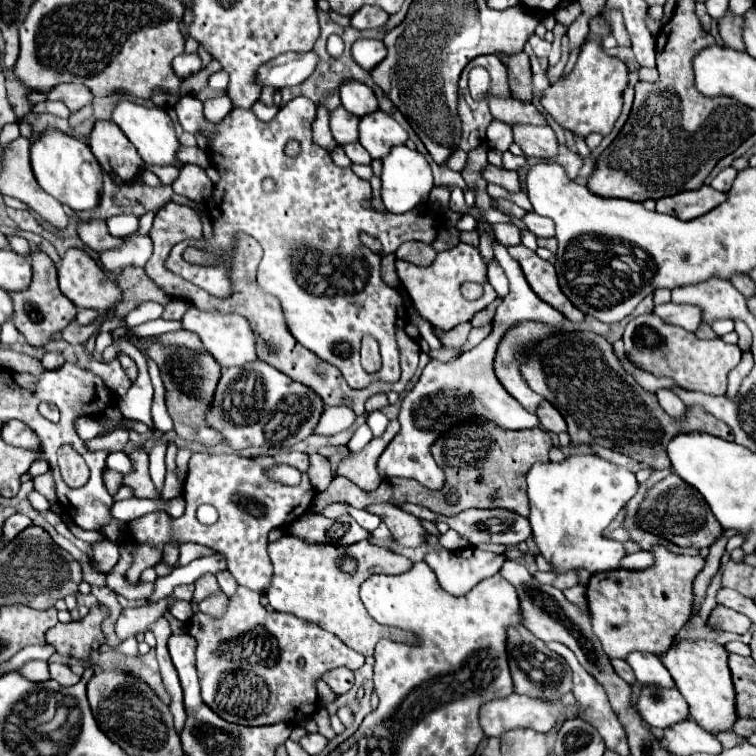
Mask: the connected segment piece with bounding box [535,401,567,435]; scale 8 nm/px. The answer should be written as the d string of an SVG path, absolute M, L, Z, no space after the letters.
M543 401L543 403L541 403L541 409L537 409L535 413L537 413L543 429L547 429L547 431L551 431L551 433L557 433L557 435L567 431L567 423L565 423L563 415L561 415L549 401Z

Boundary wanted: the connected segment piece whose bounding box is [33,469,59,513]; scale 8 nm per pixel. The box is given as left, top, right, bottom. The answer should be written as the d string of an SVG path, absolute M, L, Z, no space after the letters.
M49 469L47 473L33 478L34 489L45 495L51 503L51 509L55 513L59 513L59 499L57 499L57 491L55 491L55 481L53 481L53 471Z

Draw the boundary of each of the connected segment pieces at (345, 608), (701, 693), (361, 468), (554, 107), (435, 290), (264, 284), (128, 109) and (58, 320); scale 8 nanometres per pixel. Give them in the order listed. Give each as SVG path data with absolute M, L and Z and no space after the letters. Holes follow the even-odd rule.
M283 535L279 541L269 543L269 557L273 563L273 579L267 587L269 605L275 611L293 613L301 619L309 619L329 633L337 635L347 647L363 653L373 655L373 647L379 639L393 639L413 643L413 635L395 637L393 627L383 627L371 619L367 609L359 599L359 585L365 577L385 571L399 575L409 569L409 559L401 557L387 547L373 545L369 541L359 541L347 547L335 545L309 545L297 537Z
M681 641L673 643L671 649L661 657L663 665L669 669L675 687L681 691L685 701L689 703L691 719L709 733L731 731L737 717L735 707L735 687L731 679L731 671L727 665L727 651L723 645L713 641Z
M389 421L387 425L387 431L381 435L381 437L373 437L361 453L353 455L353 453L347 453L345 459L341 461L337 473L351 479L357 487L361 489L377 489L377 485L381 483L381 477L377 473L377 457L383 453L383 449L391 443L391 439L399 433L401 425L399 421Z
M589 37L583 43L579 59L573 71L563 79L553 83L543 93L543 107L569 131L579 131L583 137L589 133L607 135L613 129L623 105L623 91L627 87L627 67L621 59L611 57L603 51L597 37Z
M459 243L459 245L451 247L451 249L445 249L445 251L437 253L435 261L431 265L427 265L427 267L419 267L419 265L413 265L413 263L403 261L403 259L395 261L399 281L401 281L403 289L409 293L409 299L415 305L415 309L419 311L419 315L425 317L433 327L445 329L445 331L457 327L459 323L471 321L471 317L475 313L479 313L491 301L497 299L495 289L487 281L487 267L489 265L481 257L479 247L473 247L473 245L467 245L467 243ZM465 281L481 283L483 289L485 289L483 297L477 299L477 301L467 301L459 291L461 283L465 283Z
M185 95L185 97L181 97L179 101L177 101L177 105L175 105L175 111L177 111L177 117L179 117L179 123L181 123L181 127L185 129L185 131L189 131L189 133L195 133L195 131L203 131L205 135L209 135L211 137L211 157L213 157L213 165L217 167L217 171L221 173L221 179L219 179L219 183L215 183L215 189L213 189L213 195L209 197L209 201L207 201L207 209L209 209L209 215L211 215L211 219L215 219L213 221L213 233L215 233L215 237L213 237L213 241L207 241L207 239L187 239L187 241L181 241L181 243L177 243L175 247L173 247L173 251L171 251L171 255L169 255L169 259L167 259L167 267L169 267L169 271L173 271L173 273L177 273L177 275L181 275L183 279L187 279L187 281L195 284L201 289L207 291L207 293L213 295L213 297L229 297L233 291L233 285L231 285L230 277L229 277L229 267L223 266L225 262L218 261L214 266L199 266L189 263L189 261L185 261L183 259L183 253L185 253L185 249L189 249L189 247L197 247L197 249L201 249L201 251L207 251L207 253L214 253L215 255L220 255L226 259L229 258L232 253L232 249L234 249L235 244L235 235L239 233L239 231L243 231L245 229L245 233L247 235L251 235L253 239L257 239L259 243L261 243L261 247L263 247L263 261L259 263L259 269L257 269L257 283L259 283L259 287L263 289L263 291L267 291L267 293L271 293L271 295L275 295L279 301L281 301L281 307L285 309L285 317L287 317L287 325L289 325L289 331L293 333L293 337L303 345L303 347L309 347L317 357L321 357L323 361L327 361L327 363L331 363L331 365L335 365L337 369L341 369L341 373L343 373L343 377L345 377L345 381L353 387L353 389L363 389L365 385L371 385L371 383L375 383L375 381L383 381L383 383L395 383L395 381L399 381L399 349L397 349L397 339L395 339L395 333L397 333L397 317L401 317L401 327L405 327L405 323L407 323L407 311L405 311L405 305L403 305L403 297L399 295L399 291L397 289L393 289L393 287L389 287L383 279L381 279L381 273L379 273L379 263L381 263L381 257L383 255L387 255L387 253L395 253L397 251L397 247L401 245L401 243L405 243L405 241L425 241L425 243L431 243L433 241L433 237L437 235L437 229L439 229L439 217L433 213L433 211L427 211L425 215L417 215L415 211L409 211L409 213L403 213L403 215L393 215L393 213L377 213L373 207L369 207L369 209L365 209L361 203L363 203L363 199L371 199L371 185L369 185L369 181L363 181L363 179L359 179L353 171L351 171L351 167L347 167L347 169L343 169L343 167L337 167L335 163L333 163L333 159L331 159L331 155L329 155L329 151L325 151L323 147L319 147L319 145L315 145L313 141L311 141L311 121L313 121L313 117L315 117L315 103L311 101L311 99L307 99L307 97L295 97L295 99L291 99L287 105L283 105L281 109L279 109L279 113L275 115L275 119L271 119L269 123L263 123L263 121L259 121L251 111L243 111L243 109L233 109L219 125L211 125L211 123L207 123L205 119L203 119L203 103L197 99L197 97L193 97L193 95ZM289 139L297 139L299 143L301 143L301 147L303 147L303 153L299 155L299 157L287 157L285 153L283 153L283 147L285 147L285 143L289 141ZM265 177L273 177L275 179L275 183L277 183L277 189L273 191L273 193L265 193L263 189L261 189L261 181L265 179ZM361 233L367 233L367 235L371 235L371 237L375 237L375 239L379 239L381 241L381 245L383 245L383 249L381 249L381 253L373 253L373 251L369 251L363 243L361 243L361 239L359 239L359 235ZM307 253L321 253L321 259L315 259L315 257L305 257ZM303 257L305 257L305 275L309 275L309 277L321 277L321 275L325 275L325 271L327 271L327 285L323 287L323 289L315 289L315 283L307 283L307 287L305 285L301 285L299 283L299 271L297 271L297 263L303 263ZM325 257L329 257L329 259L333 259L333 263L335 263L335 259L341 259L343 261L343 285L339 283L339 277L335 277L335 279L329 279L329 271L333 273L333 269L331 269L331 263L329 263L329 259L325 259ZM363 335L371 335L377 343L379 343L379 347L381 347L381 357L383 357L383 367L377 371L377 373L367 373L363 367L361 367L361 363L359 363L359 349L361 349L361 339L363 339Z
M121 101L113 109L113 123L119 125L119 129L135 145L135 149L139 151L141 159L147 165L165 167L165 165L177 163L177 151L179 151L181 145L179 145L179 139L175 135L173 123L171 123L171 119L169 119L169 115L163 107L143 107L143 105L135 105L135 103L129 103L129 101Z
M33 251L29 259L33 265L33 281L25 293L11 293L11 299L15 305L13 323L19 329L19 333L27 339L29 345L45 347L75 319L77 307L61 293L59 283L57 283L55 263L43 251Z

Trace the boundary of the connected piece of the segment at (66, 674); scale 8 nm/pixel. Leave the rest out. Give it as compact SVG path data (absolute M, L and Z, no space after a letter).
M51 663L49 673L51 673L51 679L55 679L63 687L75 685L79 681L79 677L75 673L71 673L71 669L67 665L61 665L61 663Z

